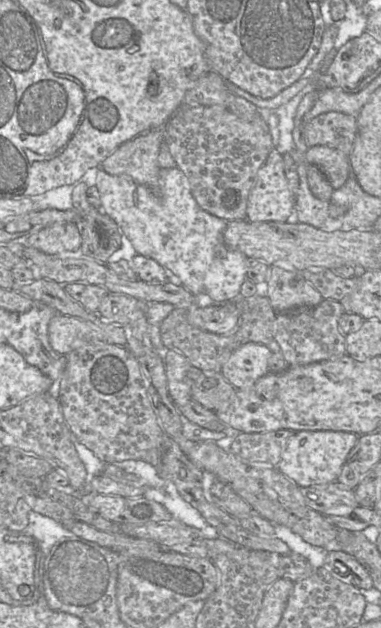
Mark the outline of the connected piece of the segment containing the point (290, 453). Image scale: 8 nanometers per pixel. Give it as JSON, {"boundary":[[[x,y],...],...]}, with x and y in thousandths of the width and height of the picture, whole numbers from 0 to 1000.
{"boundary":[[[793,685],[756,701],[727,745],[785,775],[811,775],[879,768],[921,715],[937,707],[942,693],[927,688],[871,685]]]}

